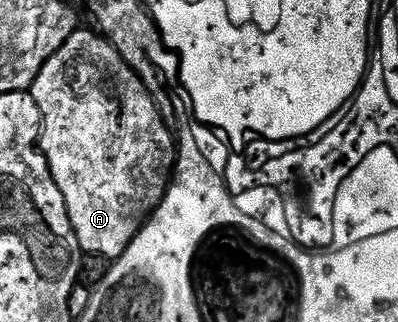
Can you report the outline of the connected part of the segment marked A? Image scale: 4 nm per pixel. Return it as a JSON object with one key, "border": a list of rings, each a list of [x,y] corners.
{"border":[[[80,28],[69,38],[68,43],[44,65],[44,71],[38,75],[36,83],[30,87],[30,93],[32,99],[38,104],[40,115],[44,117],[44,125],[40,131],[40,148],[47,156],[48,170],[54,176],[54,180],[66,200],[68,215],[80,241],[80,249],[88,256],[101,254],[102,257],[108,258],[107,260],[121,258],[128,245],[135,240],[142,223],[168,193],[168,187],[174,178],[174,167],[178,157],[178,146],[174,141],[174,134],[168,131],[169,123],[160,115],[160,107],[157,106],[156,99],[152,97],[152,91],[148,89],[148,85],[143,79],[132,70],[132,66],[126,62],[124,57],[112,47],[107,38],[99,33],[91,34],[90,31]]]}

